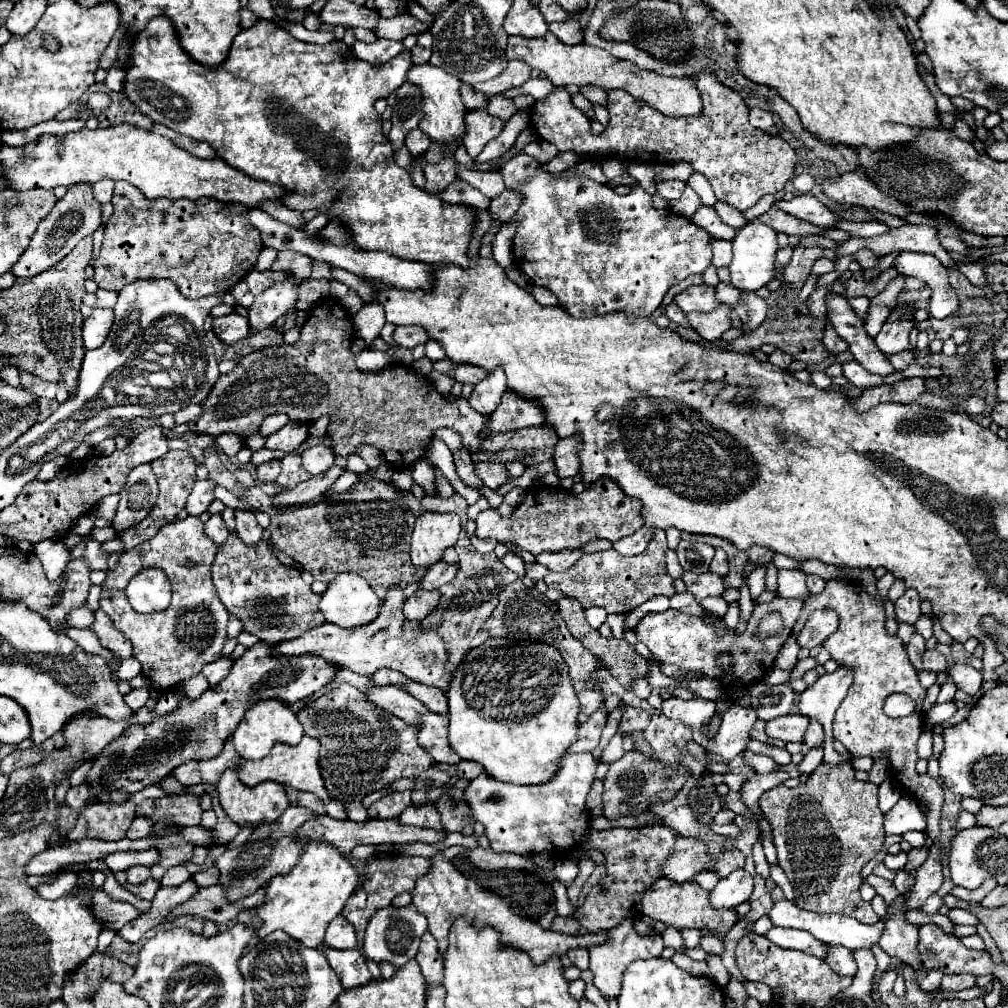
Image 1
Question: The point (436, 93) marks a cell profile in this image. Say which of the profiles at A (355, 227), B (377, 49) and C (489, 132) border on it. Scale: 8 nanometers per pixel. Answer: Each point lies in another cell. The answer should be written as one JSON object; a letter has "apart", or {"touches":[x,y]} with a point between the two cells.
{"A":{"touches":[407,71]},"B":"apart","C":{"touches":[464,126]}}

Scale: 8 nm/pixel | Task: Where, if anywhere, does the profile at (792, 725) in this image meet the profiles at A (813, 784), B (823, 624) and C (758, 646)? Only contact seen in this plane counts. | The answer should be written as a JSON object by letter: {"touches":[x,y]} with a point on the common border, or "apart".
{"A":"apart","B":"apart","C":"apart"}

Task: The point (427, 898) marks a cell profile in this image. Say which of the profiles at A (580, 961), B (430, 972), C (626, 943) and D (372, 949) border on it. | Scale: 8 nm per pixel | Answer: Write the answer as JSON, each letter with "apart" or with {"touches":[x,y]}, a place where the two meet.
{"A":{"touches":[575,947]},"B":{"touches":[436,941]},"C":{"touches":[599,943]},"D":{"touches":[421,914]}}

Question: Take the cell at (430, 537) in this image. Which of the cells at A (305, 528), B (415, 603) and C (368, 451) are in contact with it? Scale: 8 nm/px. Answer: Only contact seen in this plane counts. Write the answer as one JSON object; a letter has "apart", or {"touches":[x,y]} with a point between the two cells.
{"A":{"touches":[408,547]},"B":"apart","C":"apart"}

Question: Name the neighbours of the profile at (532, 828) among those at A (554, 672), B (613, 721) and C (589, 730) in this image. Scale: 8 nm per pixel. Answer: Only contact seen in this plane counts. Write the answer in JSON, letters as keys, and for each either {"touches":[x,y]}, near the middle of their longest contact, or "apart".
{"A":{"touches":[525,784]},"B":{"touches":[594,757]},"C":{"touches":[579,752]}}

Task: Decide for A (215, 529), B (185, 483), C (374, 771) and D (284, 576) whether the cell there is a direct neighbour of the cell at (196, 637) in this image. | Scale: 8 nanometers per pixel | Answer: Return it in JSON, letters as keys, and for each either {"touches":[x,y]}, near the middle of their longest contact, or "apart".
{"A":{"touches":[209,537]},"B":{"touches":[152,536]},"C":"apart","D":{"touches":[213,583]}}

